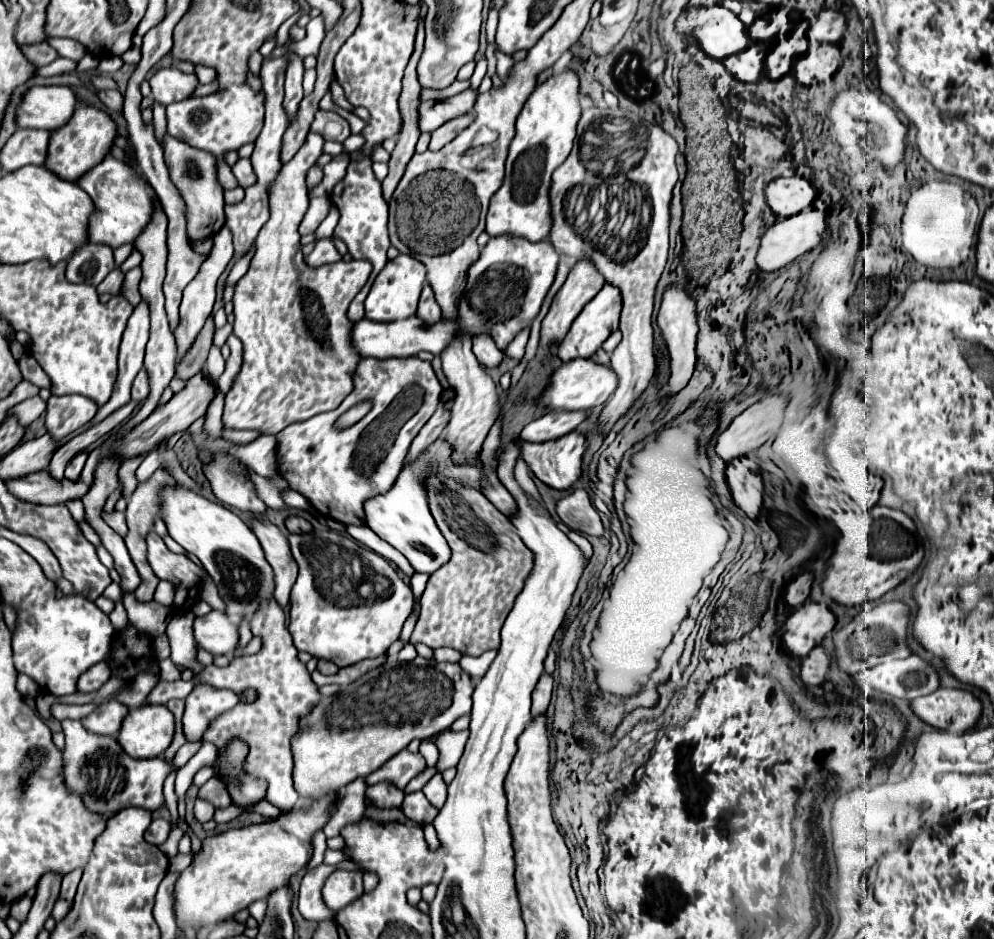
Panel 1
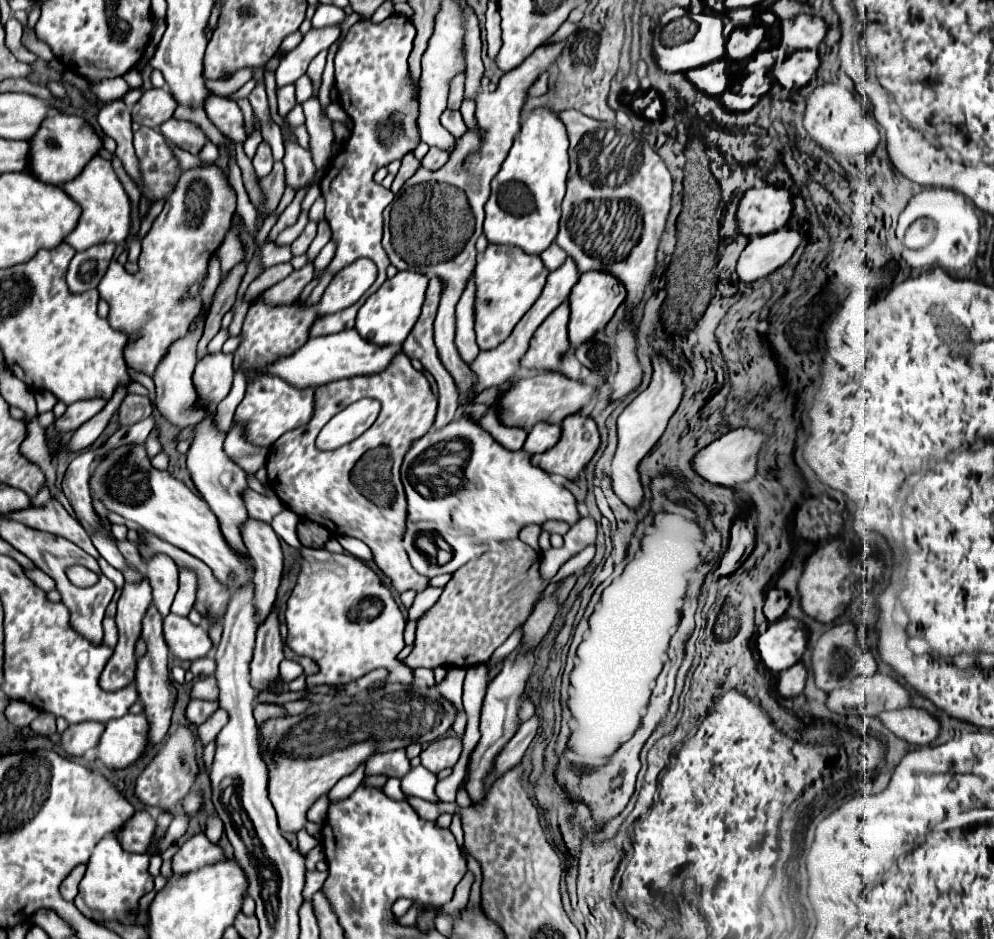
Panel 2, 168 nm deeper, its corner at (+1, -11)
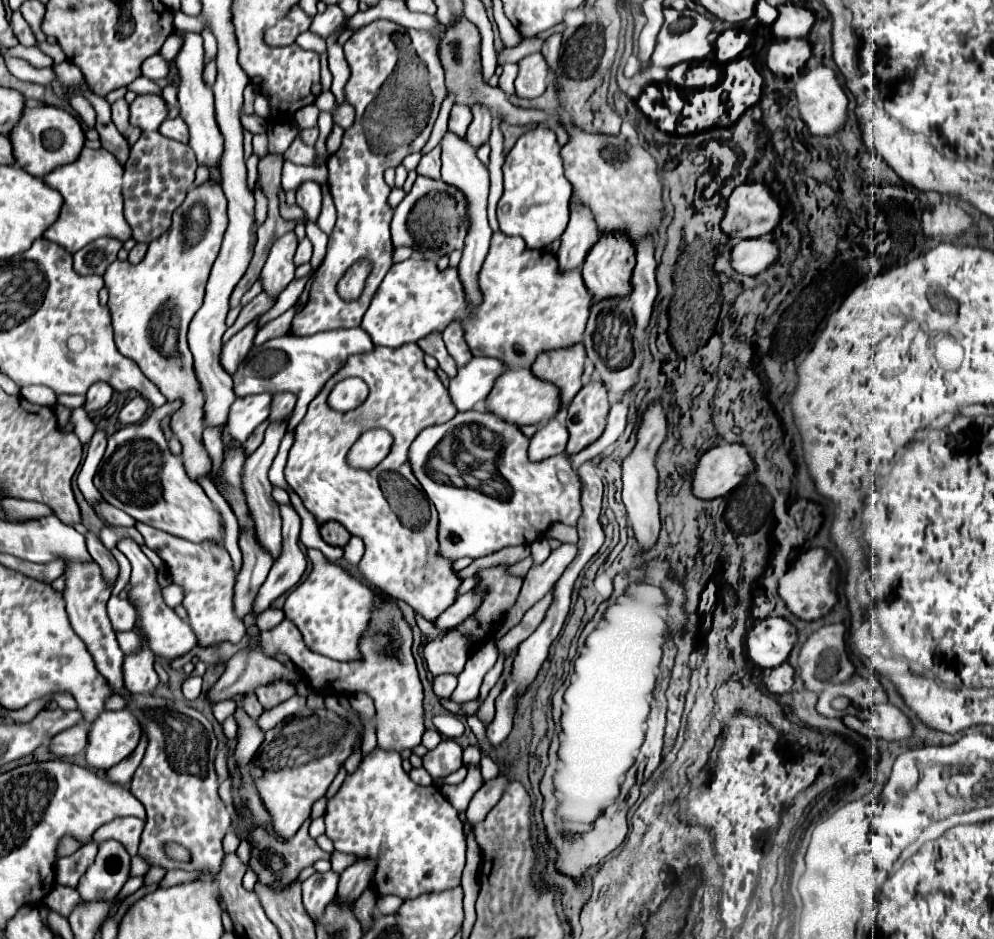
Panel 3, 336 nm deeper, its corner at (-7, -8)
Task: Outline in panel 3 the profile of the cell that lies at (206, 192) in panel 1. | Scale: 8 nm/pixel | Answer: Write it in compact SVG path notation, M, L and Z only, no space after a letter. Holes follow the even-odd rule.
M204 183L200 187L190 187L184 203L176 209L172 217L172 227L156 241L150 243L148 253L144 261L137 265L128 260L116 260L104 273L104 283L110 291L110 313L112 313L112 327L114 327L114 341L118 351L136 361L142 373L162 391L162 395L168 401L180 401L182 407L170 417L170 429L182 443L182 457L186 473L192 481L198 481L200 477L208 477L212 471L212 459L208 457L204 445L202 445L202 433L206 429L204 425L204 393L200 393L200 383L196 381L196 373L192 369L192 353L188 349L188 323L194 317L194 313L200 309L204 299L204 287L210 275L210 269L220 253L222 237L228 225L226 217L226 197L220 189L220 185Z

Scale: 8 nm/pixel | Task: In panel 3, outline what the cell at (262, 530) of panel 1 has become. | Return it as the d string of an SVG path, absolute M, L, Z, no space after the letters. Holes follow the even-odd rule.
M276 681L276 683L268 685L268 687L258 687L258 689L256 689L258 701L262 703L264 711L268 711L268 709L280 705L282 701L290 699L294 693L296 693L294 687L292 687L290 683L286 683L286 681Z

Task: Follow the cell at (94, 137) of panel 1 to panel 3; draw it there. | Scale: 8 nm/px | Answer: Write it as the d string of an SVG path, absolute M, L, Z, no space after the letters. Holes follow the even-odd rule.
M50 105L24 107L16 129L8 133L8 139L12 141L12 153L16 153L16 163L34 177L44 177L52 169L76 161L84 147L84 131L80 123L68 111Z

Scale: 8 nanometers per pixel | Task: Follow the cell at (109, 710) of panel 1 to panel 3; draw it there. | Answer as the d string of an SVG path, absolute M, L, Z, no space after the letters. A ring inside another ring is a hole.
M76 725L72 729L66 729L64 733L58 733L52 737L48 751L56 757L72 757L80 753L88 745L88 729L84 725Z

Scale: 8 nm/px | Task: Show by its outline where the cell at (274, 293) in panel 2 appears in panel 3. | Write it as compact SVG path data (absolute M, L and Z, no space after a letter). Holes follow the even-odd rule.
M260 293L256 299L252 299L252 301L240 311L238 319L234 321L234 325L226 329L226 333L224 333L224 337L222 337L222 343L226 343L232 335L236 335L236 333L238 333L242 327L246 327L252 319L264 315L264 313L270 309L270 305L272 305L272 299L270 299L266 293Z

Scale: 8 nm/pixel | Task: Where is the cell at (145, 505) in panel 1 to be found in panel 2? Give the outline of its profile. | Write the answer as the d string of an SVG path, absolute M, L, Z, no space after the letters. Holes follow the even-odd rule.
M150 604L144 620L142 620L142 636L148 644L148 650L142 658L138 658L138 666L136 666L136 688L140 694L140 700L144 702L144 716L150 722L150 746L148 750L158 744L170 726L170 716L172 716L172 708L174 708L174 700L176 700L176 688L174 682L170 682L170 670L168 670L168 646L164 644L164 634L162 634L162 618L160 612L156 610L154 604Z

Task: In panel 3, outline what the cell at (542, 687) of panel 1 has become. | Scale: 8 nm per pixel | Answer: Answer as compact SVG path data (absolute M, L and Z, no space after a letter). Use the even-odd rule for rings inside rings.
M498 775L494 781L486 781L472 797L470 805L468 805L468 811L466 811L466 817L472 825L484 821L484 817L488 815L488 811L500 801L502 797L502 791L504 791L504 785L506 785L506 777L504 775Z

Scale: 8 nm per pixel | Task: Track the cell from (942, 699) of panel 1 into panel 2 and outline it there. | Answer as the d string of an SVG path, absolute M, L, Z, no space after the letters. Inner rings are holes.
M902 708L892 712L880 712L878 718L890 732L894 732L898 738L910 744L926 746L940 736L940 720L924 708Z

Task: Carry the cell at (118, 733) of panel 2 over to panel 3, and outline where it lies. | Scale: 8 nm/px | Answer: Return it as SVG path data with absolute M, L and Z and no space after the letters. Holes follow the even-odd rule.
M108 711L100 713L88 729L86 763L94 769L110 769L128 757L140 741L140 725L132 713Z

